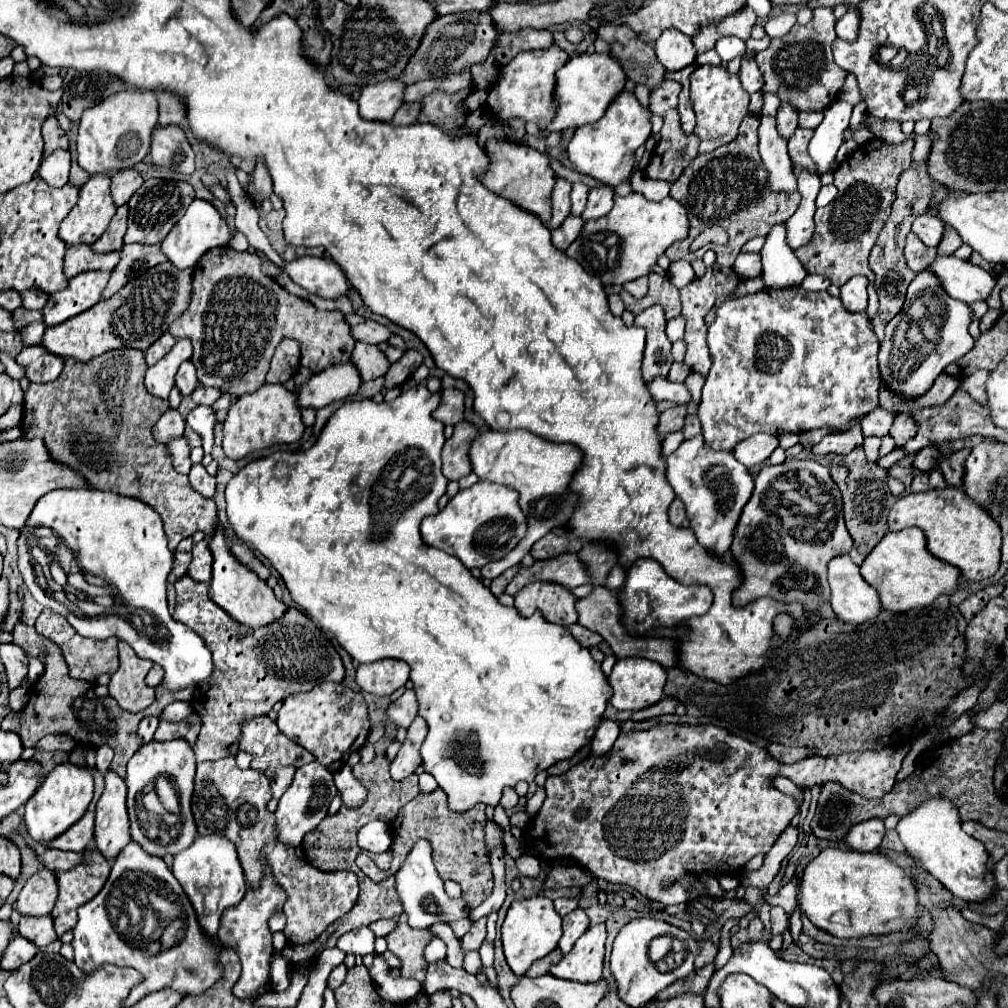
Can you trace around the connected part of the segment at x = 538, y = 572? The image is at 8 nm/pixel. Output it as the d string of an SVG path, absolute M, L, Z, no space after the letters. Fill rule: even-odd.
M558 555L548 561L538 561L530 569L522 569L512 583L508 583L506 593L516 595L522 587L526 587L532 581L548 581L548 583L558 583L566 589L574 589L578 585L590 583L590 575L584 567L584 563L578 561L578 555Z

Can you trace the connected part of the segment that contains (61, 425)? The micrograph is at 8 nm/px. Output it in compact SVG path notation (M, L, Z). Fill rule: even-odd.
M114 349L106 351L100 357L90 359L88 363L80 363L74 359L64 361L64 369L54 383L44 385L30 385L24 393L24 417L33 417L35 424L22 426L23 437L44 439L50 455L80 471L88 485L100 491L114 491L124 497L134 497L150 505L164 523L164 531L168 537L170 551L176 551L178 543L186 537L192 537L196 531L204 531L206 539L212 537L214 525L218 523L216 505L212 499L202 497L196 493L186 475L180 475L172 467L172 459L162 443L156 443L152 437L152 427L160 419L160 415L168 409L168 401L160 401L150 395L144 387L144 373L148 365L144 361L144 353L138 349ZM102 383L108 383L108 391L104 391Z

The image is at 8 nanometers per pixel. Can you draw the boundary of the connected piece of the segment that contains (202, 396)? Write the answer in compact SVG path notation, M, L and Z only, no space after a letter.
M198 387L190 397L196 405L212 405L218 397L222 395L222 391L218 389L206 389L206 387Z

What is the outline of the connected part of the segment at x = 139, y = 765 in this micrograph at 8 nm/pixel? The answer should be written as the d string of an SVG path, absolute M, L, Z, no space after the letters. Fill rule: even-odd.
M174 739L174 741L166 741L166 743L160 743L160 741L152 741L152 743L146 743L126 765L126 787L128 787L128 813L130 813L130 825L132 825L132 839L136 843L142 845L142 849L146 849L146 853L150 855L176 855L180 853L182 849L190 847L194 843L194 839L198 837L198 829L196 829L196 823L194 823L194 815L192 815L192 793L194 793L194 775L196 775L196 759L194 759L194 751L192 747L184 741L184 739ZM160 775L168 775L174 783L174 789L180 797L180 813L182 813L182 819L184 819L184 825L182 825L182 833L178 837L178 841L162 847L158 843L152 843L146 833L140 829L138 825L138 819L136 819L136 795L138 791L142 791L148 783L156 781Z

